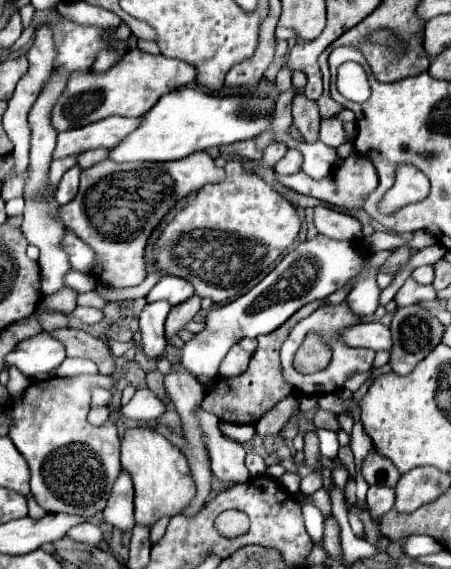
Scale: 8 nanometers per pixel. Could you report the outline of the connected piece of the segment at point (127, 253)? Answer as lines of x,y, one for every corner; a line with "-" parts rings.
195,152
183,160
163,162
163,164
119,164
113,160
103,160
83,170
79,192
69,204
59,206
59,218
63,218
63,224
71,228
87,246
93,248
97,256
97,282
99,284
113,286
113,288
131,288
131,286
141,284
143,278
147,276
145,244
151,232
165,218
165,214
181,198
197,192
205,184
223,182
223,176
225,176
223,168
215,168
213,158
207,152

